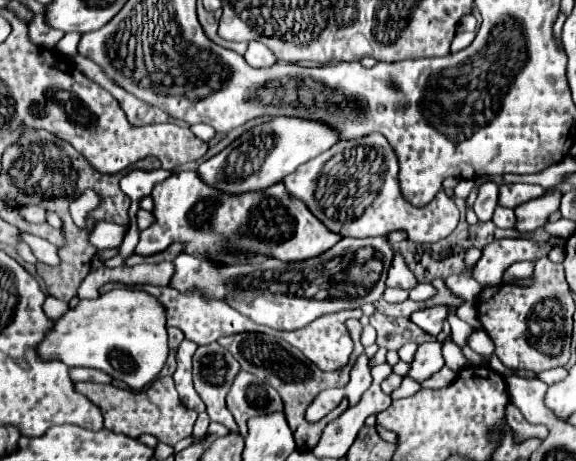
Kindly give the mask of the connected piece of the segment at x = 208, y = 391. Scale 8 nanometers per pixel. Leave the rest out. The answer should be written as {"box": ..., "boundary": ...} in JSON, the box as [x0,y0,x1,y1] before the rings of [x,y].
{"box":[193,343,241,431],"boundary":[[[219,343],[203,345],[193,355],[193,385],[195,385],[195,391],[199,393],[199,397],[207,405],[207,413],[209,413],[211,421],[217,421],[217,423],[225,425],[229,431],[237,431],[237,423],[235,423],[233,415],[229,413],[229,409],[225,405],[225,397],[227,397],[227,393],[229,393],[229,389],[231,389],[231,385],[233,385],[239,371],[241,371],[239,363]]]}

